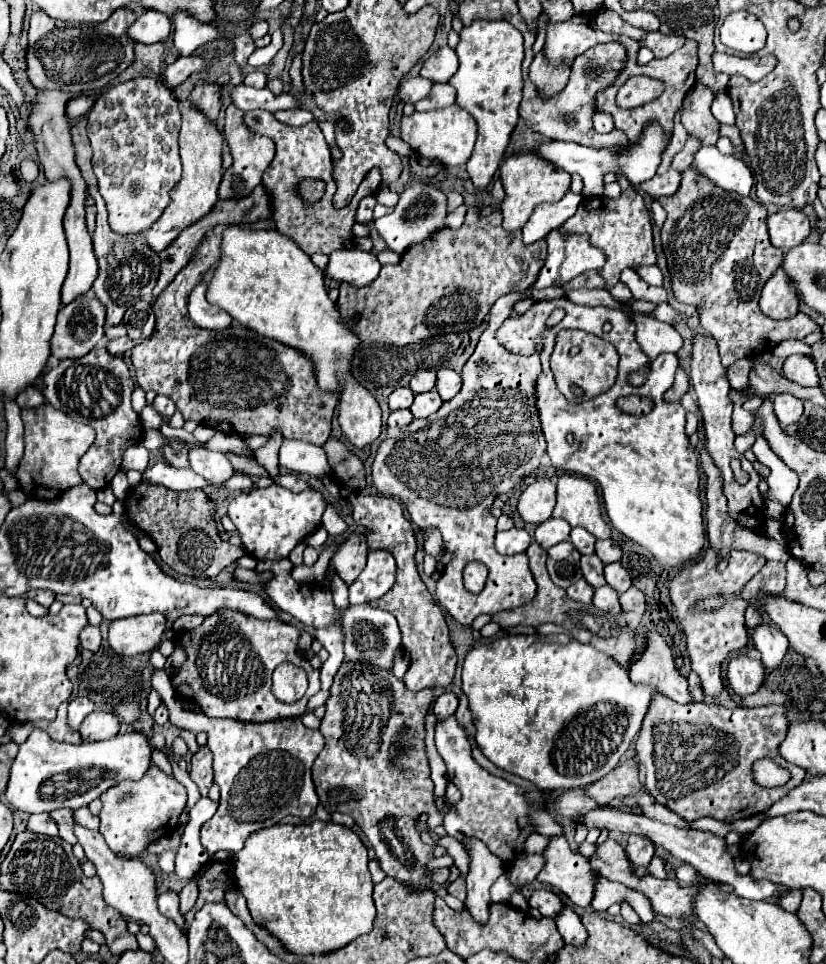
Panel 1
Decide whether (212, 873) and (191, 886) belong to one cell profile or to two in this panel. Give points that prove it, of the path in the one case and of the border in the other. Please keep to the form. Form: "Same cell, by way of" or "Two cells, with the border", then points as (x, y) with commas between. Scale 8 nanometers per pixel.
Two cells, with the border (184, 915), (189, 910), (193, 909), (193, 906), (195, 905), (195, 902), (197, 901), (199, 895), (199, 887), (196, 878)

